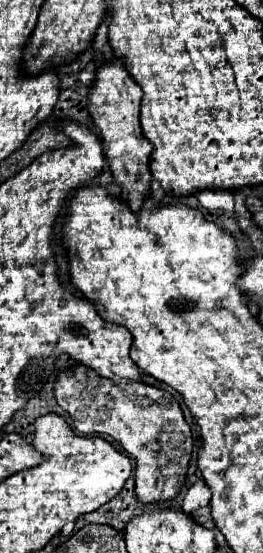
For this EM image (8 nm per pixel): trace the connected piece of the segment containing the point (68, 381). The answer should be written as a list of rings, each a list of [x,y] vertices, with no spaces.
[[[73,365],[59,371],[55,399],[69,413],[79,433],[107,433],[133,455],[137,461],[135,491],[141,503],[167,501],[179,493],[187,475],[193,439],[181,405],[169,391],[133,379],[113,381],[99,377],[85,365]]]

